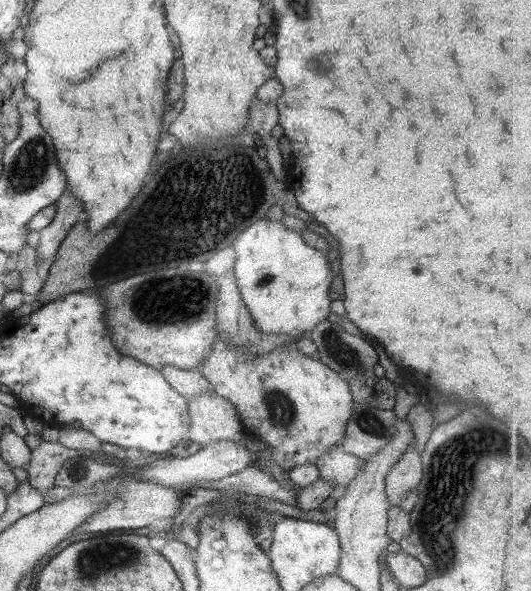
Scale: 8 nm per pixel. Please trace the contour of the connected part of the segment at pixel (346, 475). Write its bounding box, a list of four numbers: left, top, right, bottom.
[315,447,364,496]

